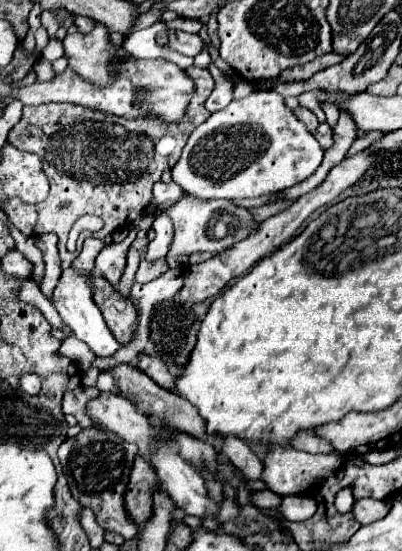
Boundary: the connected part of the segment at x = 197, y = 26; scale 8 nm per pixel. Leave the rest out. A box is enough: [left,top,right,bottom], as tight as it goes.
[169,18,203,34]

